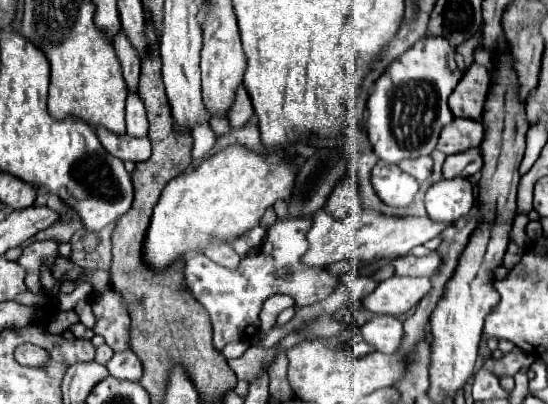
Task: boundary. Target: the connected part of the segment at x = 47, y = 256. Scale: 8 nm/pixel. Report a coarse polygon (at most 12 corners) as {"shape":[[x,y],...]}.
{"shape":[[36,241],[22,251],[28,291],[40,293],[40,263],[56,259],[56,241]]}

